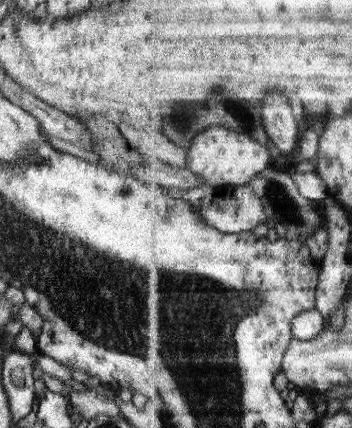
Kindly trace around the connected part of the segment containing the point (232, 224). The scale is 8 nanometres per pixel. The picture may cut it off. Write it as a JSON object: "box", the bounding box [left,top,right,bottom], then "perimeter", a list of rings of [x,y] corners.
{"box":[196,185,270,233],"perimeter":[[[248,185],[238,187],[237,194],[233,195],[232,197],[228,195],[224,195],[223,197],[223,193],[222,191],[220,193],[220,190],[218,190],[218,187],[217,187],[217,192],[219,192],[220,196],[222,195],[222,197],[220,197],[220,200],[222,202],[198,203],[196,207],[200,207],[200,211],[202,211],[202,214],[206,215],[208,219],[212,219],[210,223],[212,225],[215,225],[218,229],[226,233],[242,233],[244,231],[254,231],[255,229],[258,229],[260,225],[264,225],[268,223],[268,219],[270,219],[270,217],[268,217],[268,213],[266,213],[266,207],[264,207],[264,201],[262,201],[262,197],[260,199],[260,197],[256,195],[256,190],[251,189],[250,187],[248,187]]]}

